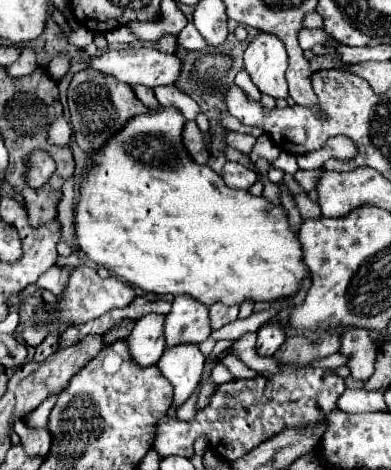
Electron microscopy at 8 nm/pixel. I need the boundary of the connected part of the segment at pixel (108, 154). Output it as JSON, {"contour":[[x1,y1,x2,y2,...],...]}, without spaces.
{"contour":[[159,105,159,109,149,109,145,115,135,115,133,119,129,119,129,123,125,123,125,129,117,131,109,139,109,143,105,143,105,147,87,155,87,165,81,169,81,177,79,177,81,187,79,187,79,201,75,211,77,243,81,245,81,251,93,263,109,269,113,275,125,279,131,285,141,287,143,291,173,293,173,295,187,293,205,305,213,305,219,299,225,305,239,305,245,299,253,299,257,303,257,301,275,301,281,297,295,295,299,289,299,281,309,273,309,269,303,263,303,249,301,249,301,243,297,241,297,233,289,231,289,223,283,207,275,205,275,217,273,217,273,203,269,203,265,197,255,197,247,191,231,189,225,185,223,177,215,173,209,165,195,163,195,159,185,151,185,145,183,145,183,125,185,125,185,117,181,109]]}

